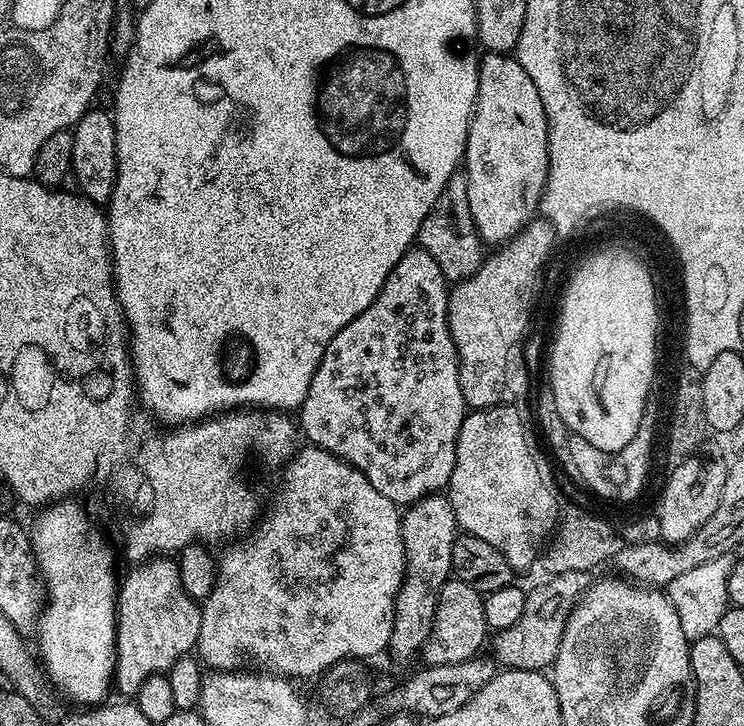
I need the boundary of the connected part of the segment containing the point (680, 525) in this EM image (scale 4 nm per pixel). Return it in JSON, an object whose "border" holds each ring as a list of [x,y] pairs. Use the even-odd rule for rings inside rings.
{"border":[[[693,454],[686,460],[675,465],[672,477],[664,484],[664,493],[660,496],[660,509],[655,509],[654,514],[660,520],[660,540],[673,546],[683,544],[691,538],[702,525],[718,510],[718,502],[722,502],[722,486],[726,486],[728,477],[728,464],[720,460],[703,460],[700,454]]]}

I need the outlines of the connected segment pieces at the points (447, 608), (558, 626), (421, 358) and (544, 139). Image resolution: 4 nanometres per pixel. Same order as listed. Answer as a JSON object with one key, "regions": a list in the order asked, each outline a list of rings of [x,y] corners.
{"regions":[[[[450,578],[440,587],[436,596],[436,617],[432,620],[430,636],[426,638],[422,660],[425,665],[457,664],[473,659],[480,647],[489,639],[488,612],[484,608],[484,596],[474,586]]],[[[587,571],[566,572],[549,575],[545,584],[531,589],[526,598],[526,610],[522,610],[522,618],[514,622],[506,630],[495,633],[490,640],[491,655],[497,665],[504,668],[517,668],[539,672],[551,669],[555,656],[559,652],[559,643],[562,642],[563,630],[567,618],[576,606],[578,598],[582,597],[590,587],[590,578]]],[[[413,246],[390,270],[378,298],[326,346],[310,390],[298,409],[298,428],[309,445],[352,464],[390,502],[407,506],[423,496],[440,494],[454,474],[456,443],[466,405],[460,381],[460,359],[448,329],[449,281],[426,249]]],[[[489,51],[483,55],[478,60],[476,111],[468,127],[462,168],[468,178],[466,194],[470,198],[470,214],[476,232],[485,245],[499,246],[518,235],[524,216],[540,204],[544,194],[548,181],[548,115],[530,74],[522,70],[515,55]]]]}

